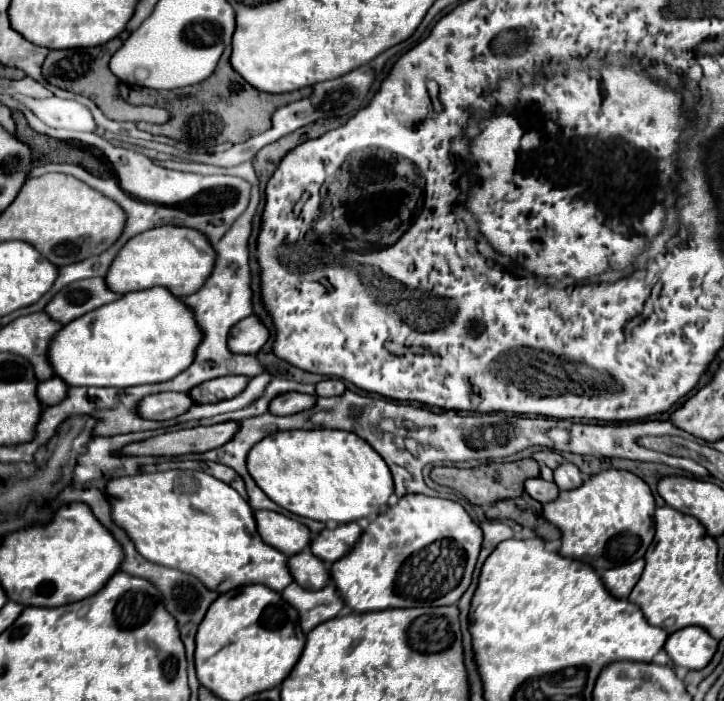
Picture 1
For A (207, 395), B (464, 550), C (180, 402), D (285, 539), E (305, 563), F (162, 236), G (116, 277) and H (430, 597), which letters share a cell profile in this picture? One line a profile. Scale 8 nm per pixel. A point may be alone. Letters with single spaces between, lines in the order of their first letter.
A
B H
C
D
E
F G

